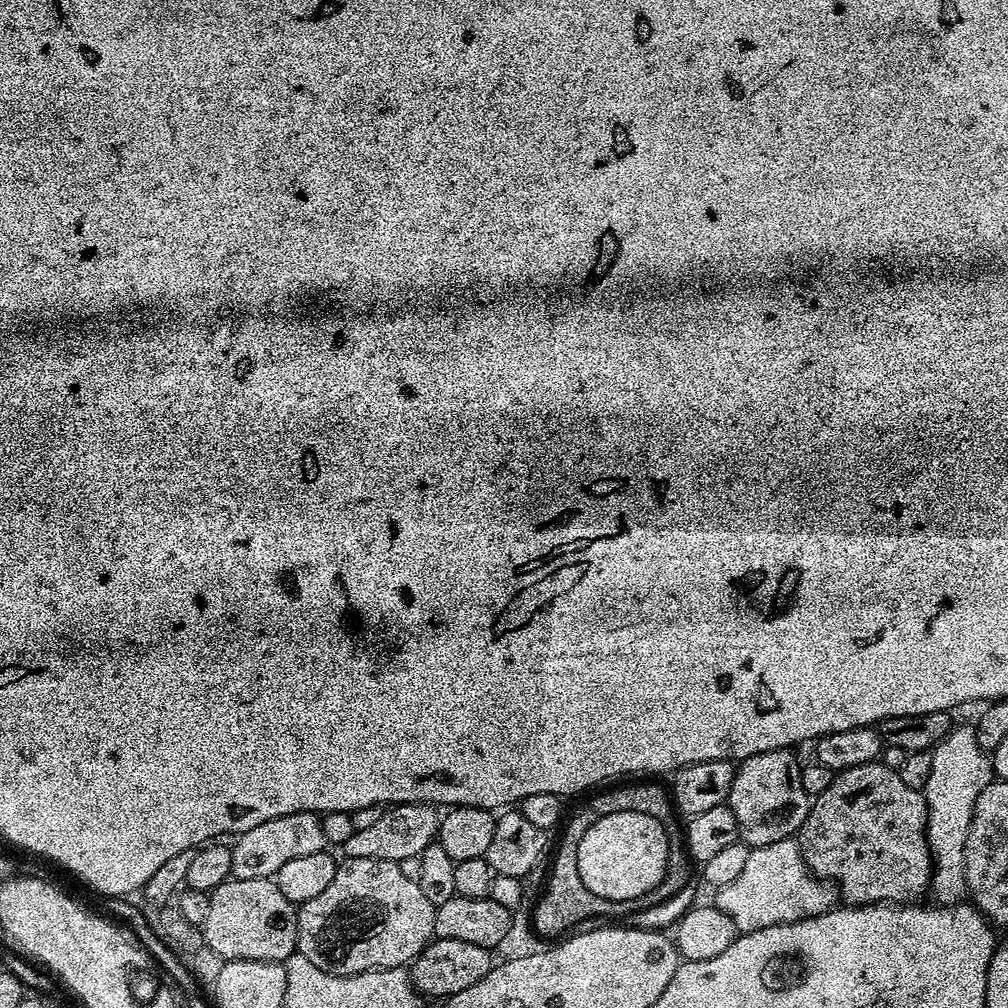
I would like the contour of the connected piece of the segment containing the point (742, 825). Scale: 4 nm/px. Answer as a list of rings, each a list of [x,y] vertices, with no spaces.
[[[779,748],[766,754],[754,754],[736,764],[727,805],[734,810],[740,831],[739,839],[749,849],[793,839],[806,822],[810,797],[806,790],[802,790],[802,764],[796,761],[796,754],[787,748]]]

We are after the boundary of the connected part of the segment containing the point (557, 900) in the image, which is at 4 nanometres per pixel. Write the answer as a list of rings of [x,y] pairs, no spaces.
[[[576,812],[572,817],[567,817],[566,823],[563,825],[564,833],[560,836],[560,841],[556,844],[556,853],[552,856],[552,865],[548,868],[548,881],[544,884],[544,893],[536,900],[536,909],[532,912],[532,924],[536,927],[536,932],[540,936],[556,936],[552,938],[560,938],[565,934],[571,933],[573,930],[579,929],[587,920],[596,920],[592,922],[624,922],[628,915],[636,916],[639,912],[651,914],[657,910],[663,909],[670,898],[674,898],[674,894],[678,894],[678,890],[689,887],[692,876],[693,865],[690,863],[688,849],[686,847],[686,836],[682,831],[682,824],[679,819],[667,821],[664,824],[666,830],[666,838],[668,839],[668,865],[664,871],[662,882],[658,882],[658,886],[654,886],[654,890],[650,890],[646,894],[642,894],[638,898],[630,898],[629,900],[607,900],[606,898],[598,898],[590,890],[586,890],[586,886],[582,882],[582,878],[578,874],[578,842],[580,835],[588,829],[590,816],[584,812]]]

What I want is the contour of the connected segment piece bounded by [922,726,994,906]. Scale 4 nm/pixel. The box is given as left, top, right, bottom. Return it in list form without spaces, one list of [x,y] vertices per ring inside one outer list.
[[[960,726],[953,727],[952,732],[943,740],[941,744],[937,744],[931,751],[932,761],[930,762],[930,778],[926,778],[926,786],[923,788],[924,801],[928,804],[928,845],[932,851],[932,863],[934,865],[932,870],[932,882],[930,885],[931,895],[936,895],[935,903],[940,906],[951,906],[953,904],[961,903],[968,896],[968,887],[966,886],[966,878],[964,877],[964,863],[966,862],[966,840],[970,834],[970,822],[974,818],[974,806],[978,802],[978,796],[982,794],[982,790],[986,790],[986,786],[990,786],[994,779],[992,770],[992,758],[987,752],[983,752],[978,746],[978,738],[976,737],[975,727],[968,726],[968,728],[960,728]]]

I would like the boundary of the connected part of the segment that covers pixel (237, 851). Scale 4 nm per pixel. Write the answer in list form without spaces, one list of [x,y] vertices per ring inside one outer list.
[[[295,812],[274,818],[270,822],[262,822],[262,826],[254,826],[239,833],[235,840],[236,844],[231,845],[231,879],[234,880],[275,877],[276,872],[286,866],[286,862],[302,858],[305,854],[318,854],[325,851],[328,844],[326,834],[322,834],[320,816],[315,812]]]

